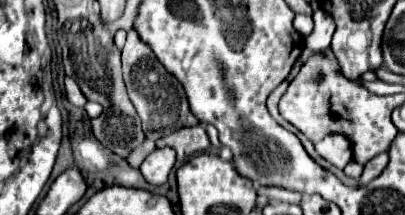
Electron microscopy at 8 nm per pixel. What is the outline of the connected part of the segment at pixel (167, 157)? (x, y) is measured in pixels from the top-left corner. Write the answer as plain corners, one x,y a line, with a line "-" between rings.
162,147
152,151
144,159
144,165
140,167
144,179
152,185
164,185
168,181
168,175
176,163
176,151
172,147

